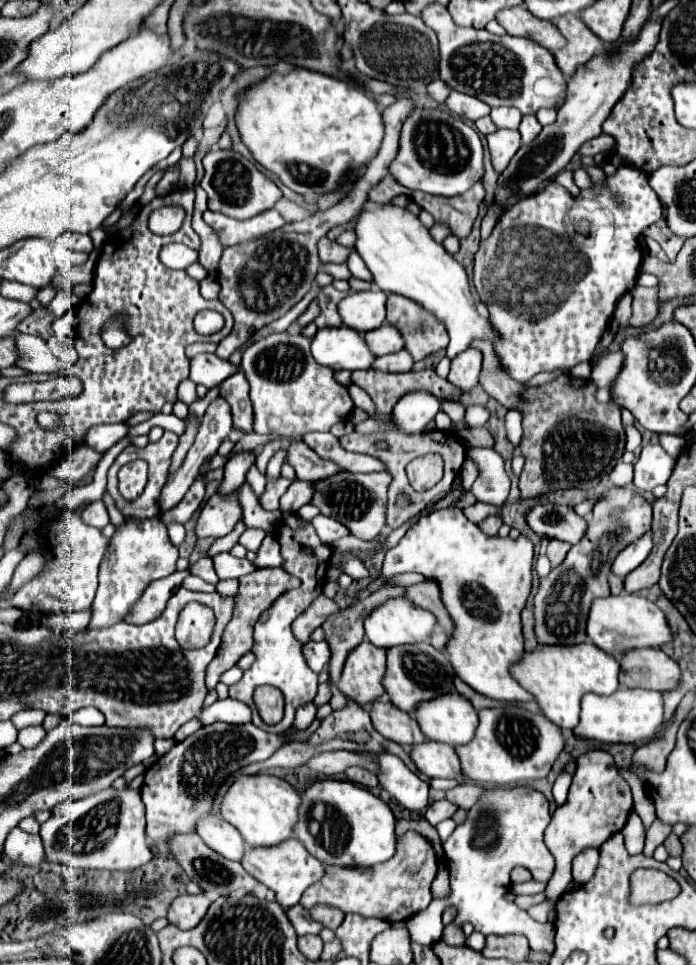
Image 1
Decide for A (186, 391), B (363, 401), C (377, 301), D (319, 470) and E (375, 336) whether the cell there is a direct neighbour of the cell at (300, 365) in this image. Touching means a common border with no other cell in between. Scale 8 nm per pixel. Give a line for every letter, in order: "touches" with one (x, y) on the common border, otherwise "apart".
A: apart
B: touches (350, 396)
C: apart
D: touches (293, 438)
E: apart

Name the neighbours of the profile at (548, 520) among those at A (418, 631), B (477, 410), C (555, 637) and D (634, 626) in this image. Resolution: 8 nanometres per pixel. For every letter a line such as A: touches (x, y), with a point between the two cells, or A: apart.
A: apart
B: apart
C: touches (584, 534)
D: apart

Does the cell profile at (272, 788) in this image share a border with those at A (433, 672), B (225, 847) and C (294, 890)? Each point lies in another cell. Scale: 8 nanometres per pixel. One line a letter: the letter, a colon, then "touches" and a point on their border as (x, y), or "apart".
A: apart
B: touches (236, 829)
C: touches (270, 846)

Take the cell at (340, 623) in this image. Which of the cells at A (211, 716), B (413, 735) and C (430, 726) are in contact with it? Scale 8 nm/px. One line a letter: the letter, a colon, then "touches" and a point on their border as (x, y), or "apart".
A: apart
B: apart
C: apart

